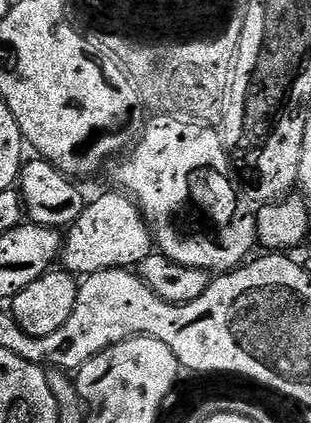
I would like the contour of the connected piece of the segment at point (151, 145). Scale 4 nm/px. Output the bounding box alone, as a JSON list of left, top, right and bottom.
[114,116,259,272]

